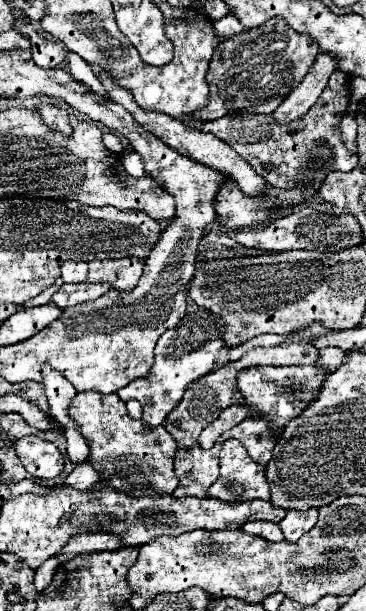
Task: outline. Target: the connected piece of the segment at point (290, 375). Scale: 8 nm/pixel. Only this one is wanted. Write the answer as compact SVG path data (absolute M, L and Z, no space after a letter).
M253 366L239 372L237 388L245 402L255 406L271 422L271 426L277 428L277 434L281 434L287 422L297 418L305 406L313 402L321 390L323 378L325 372L315 366Z

